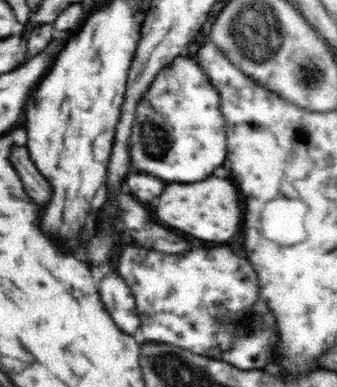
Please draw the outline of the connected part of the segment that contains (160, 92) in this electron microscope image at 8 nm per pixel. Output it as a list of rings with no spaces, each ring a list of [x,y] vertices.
[[[178,56],[156,75],[136,107],[135,122],[130,135],[132,170],[148,172],[150,176],[156,176],[164,182],[180,184],[190,184],[192,180],[204,180],[204,176],[212,176],[214,170],[226,160],[226,124],[224,115],[220,116],[220,112],[220,95],[216,94],[216,87],[212,88],[204,71],[190,56]]]

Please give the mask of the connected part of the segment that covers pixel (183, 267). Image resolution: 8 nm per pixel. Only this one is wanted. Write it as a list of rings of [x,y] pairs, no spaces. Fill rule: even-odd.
[[[137,244],[126,245],[117,256],[114,271],[120,275],[132,289],[138,308],[141,327],[140,338],[149,342],[174,344],[186,348],[194,354],[224,360],[242,370],[266,368],[276,362],[272,346],[276,344],[276,320],[268,304],[260,298],[258,276],[248,264],[246,258],[234,254],[228,246],[220,248],[194,248],[184,256],[170,256],[170,253],[158,252]]]

